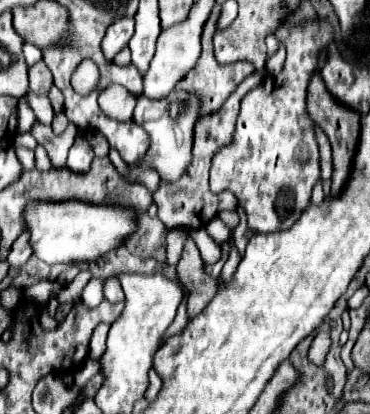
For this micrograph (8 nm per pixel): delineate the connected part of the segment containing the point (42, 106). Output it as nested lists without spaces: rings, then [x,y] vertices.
[[[28,92],[28,94],[26,94],[26,102],[30,104],[30,108],[34,110],[36,118],[38,118],[42,124],[50,124],[50,122],[52,122],[54,112],[52,112],[52,106],[50,106],[50,102],[48,102],[48,96]]]

